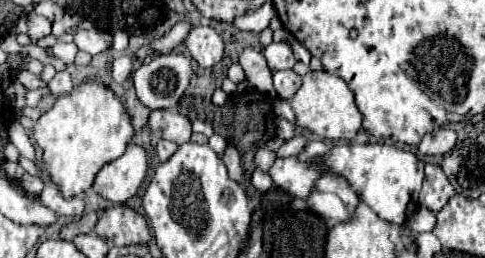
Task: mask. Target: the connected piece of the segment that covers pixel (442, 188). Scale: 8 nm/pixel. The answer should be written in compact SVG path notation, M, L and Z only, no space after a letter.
M427 163L423 187L421 187L421 193L419 193L419 203L437 213L447 205L447 201L453 195L455 195L455 191L453 191L451 183L447 181L447 175L443 173L443 169Z

